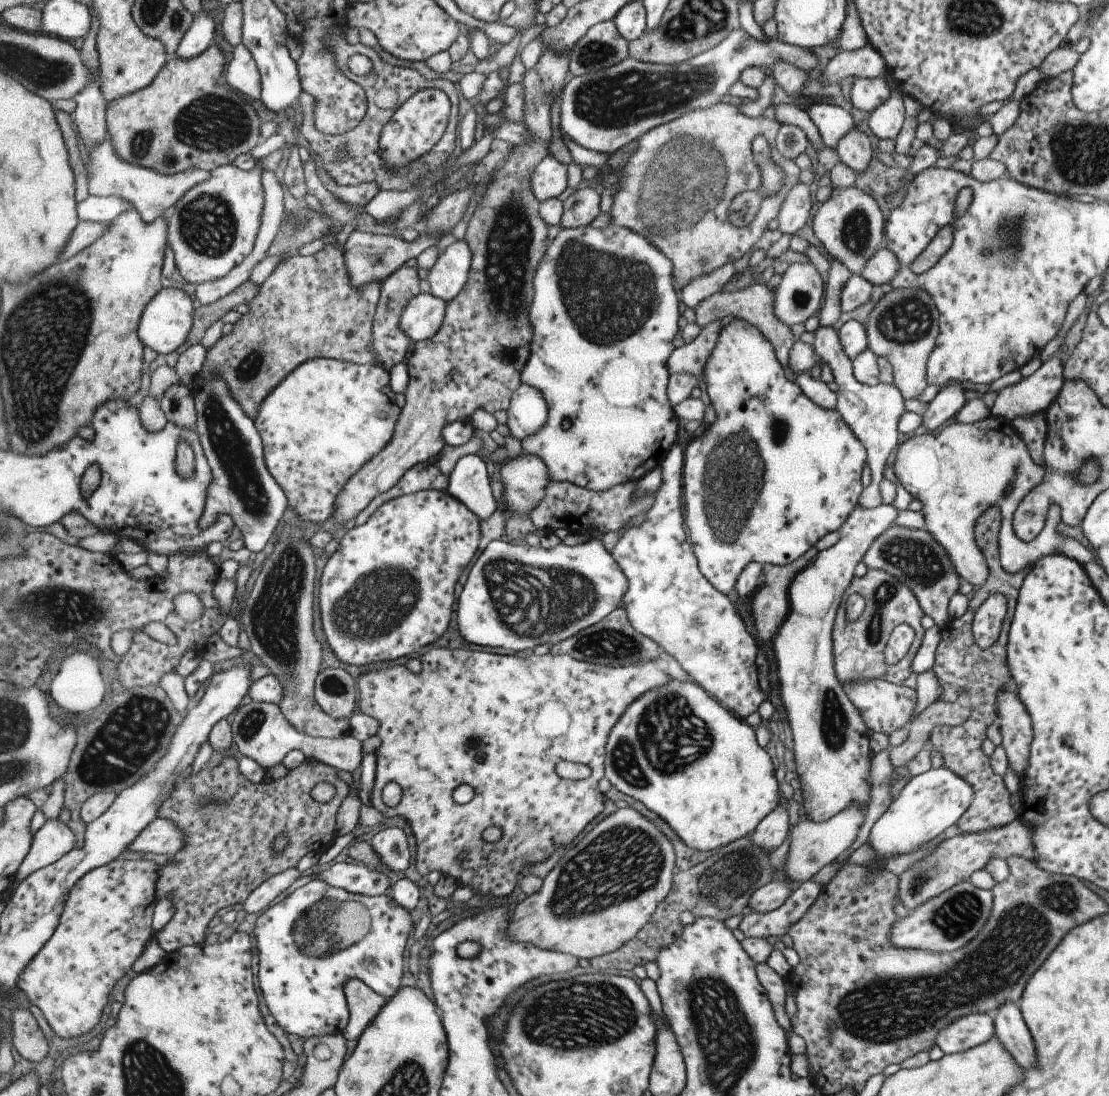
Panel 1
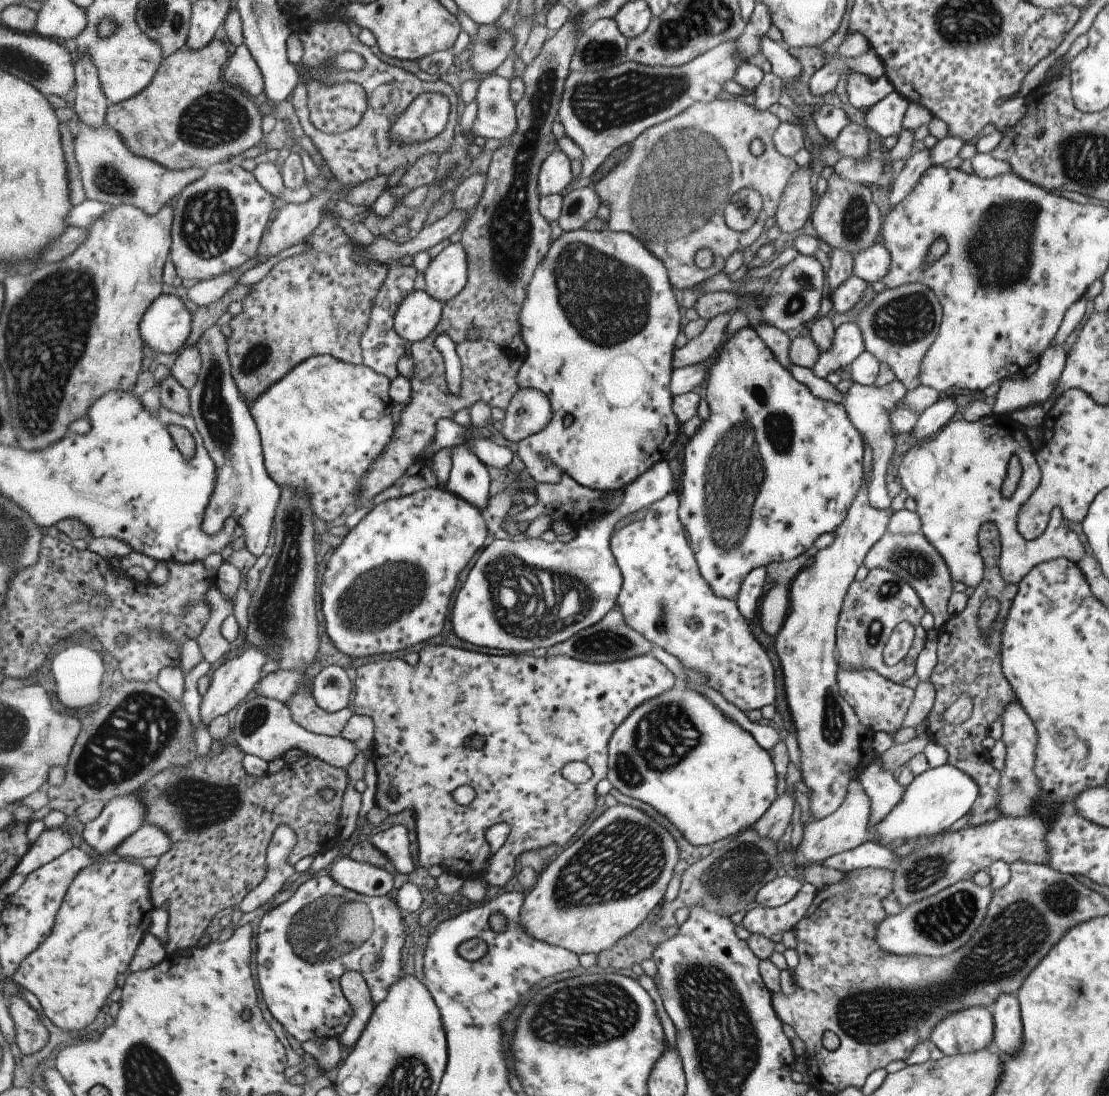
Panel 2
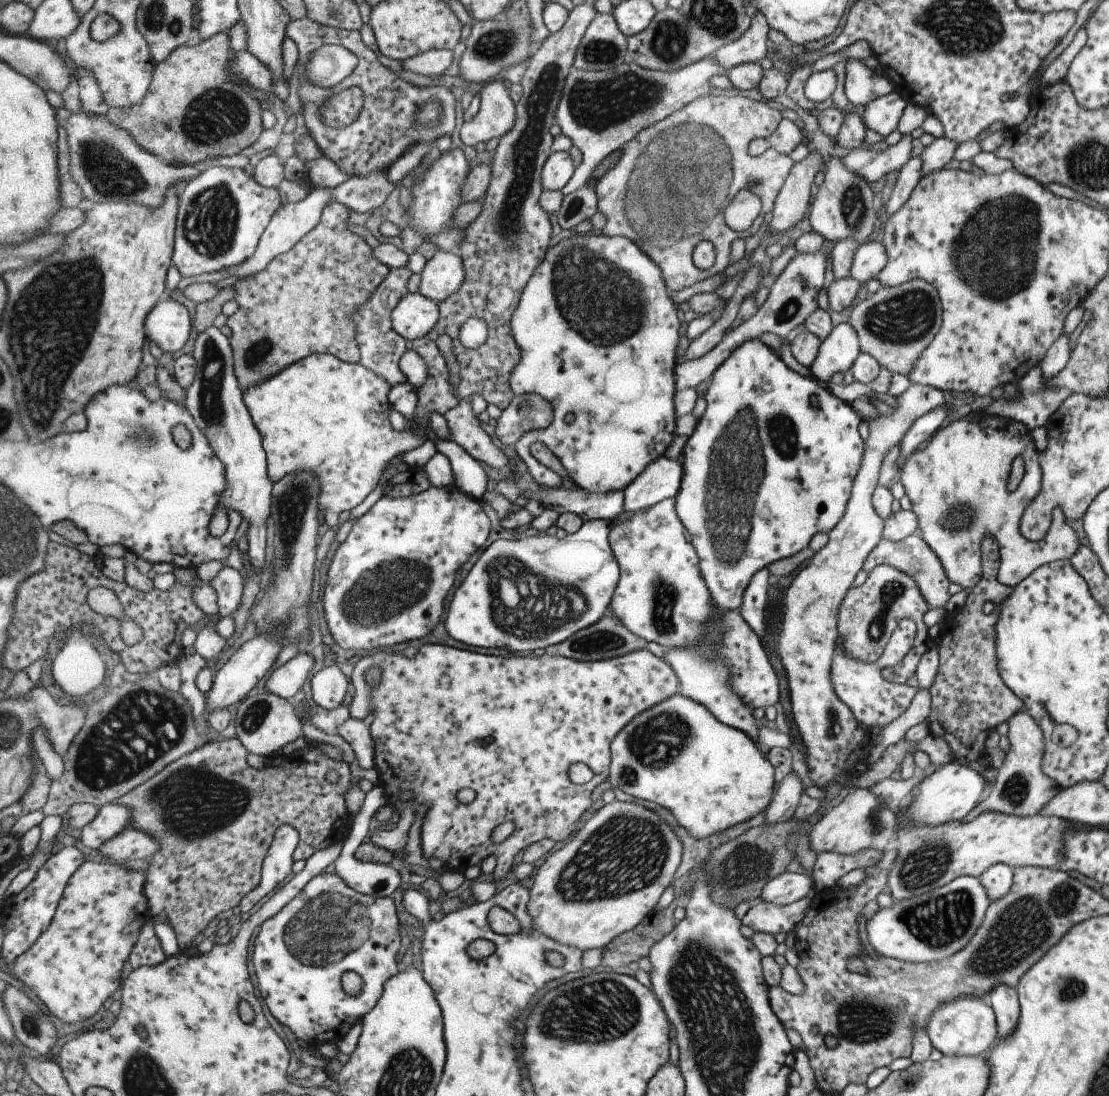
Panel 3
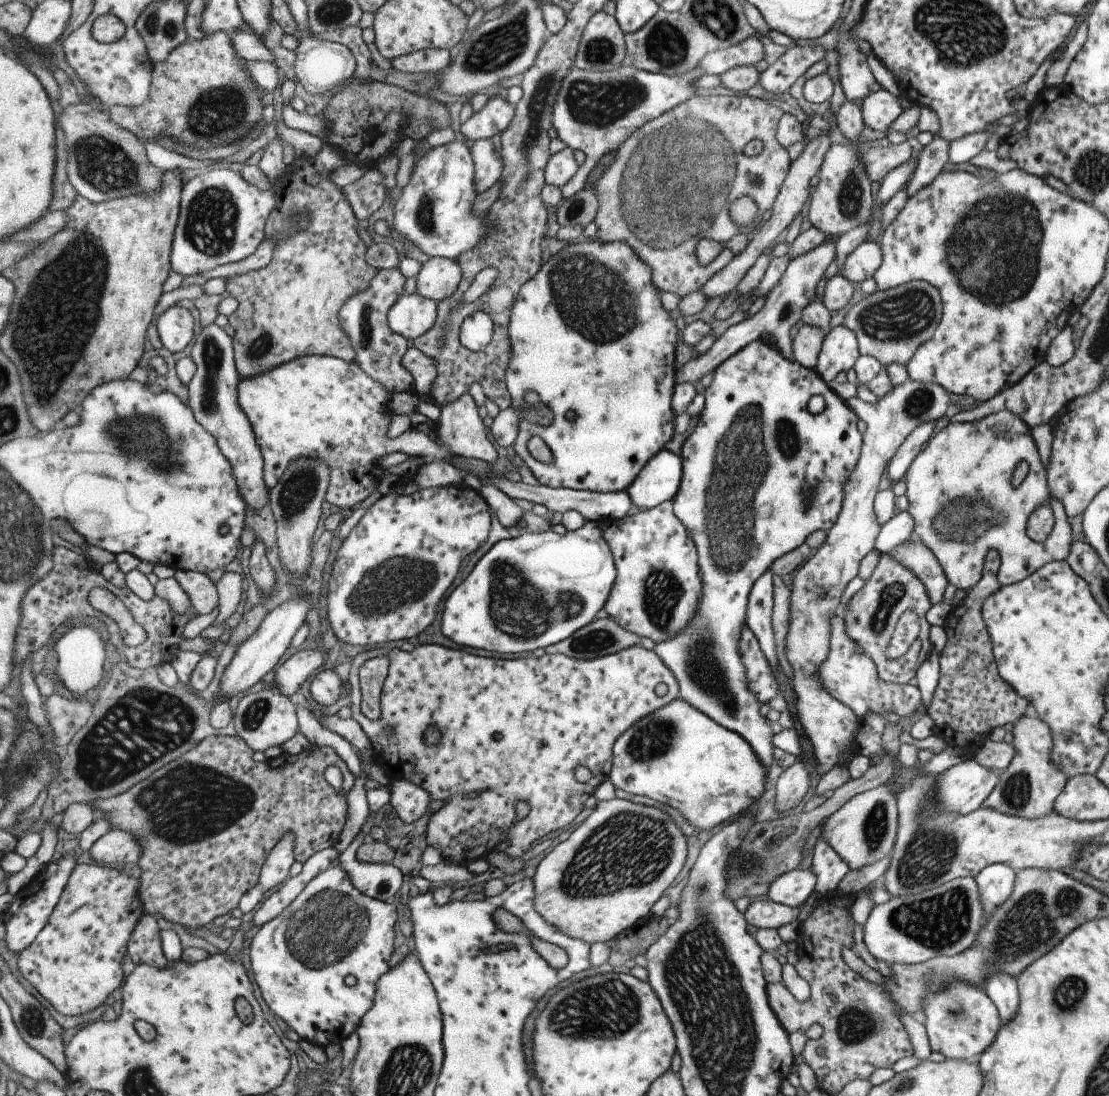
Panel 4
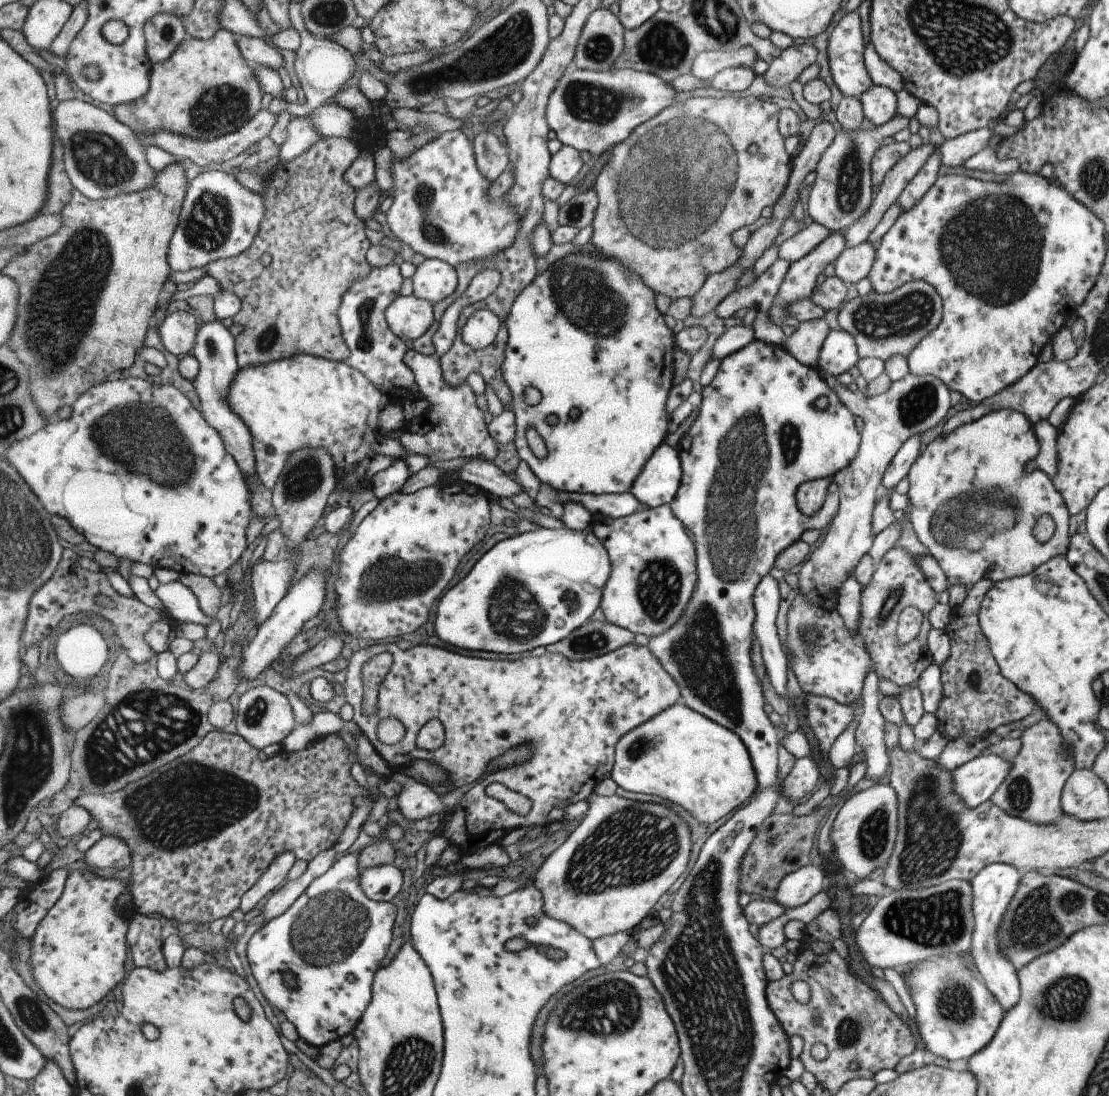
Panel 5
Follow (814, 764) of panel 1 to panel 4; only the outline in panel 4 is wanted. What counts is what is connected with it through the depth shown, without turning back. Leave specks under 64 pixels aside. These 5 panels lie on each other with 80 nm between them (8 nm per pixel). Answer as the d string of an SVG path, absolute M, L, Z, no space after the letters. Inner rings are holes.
M908 378L903 384L894 386L887 394L877 399L875 404L864 403L856 396L844 401L855 413L855 416L865 422L865 432L862 436L860 455L854 469L844 482L841 510L833 526L826 532L823 544L815 550L815 554L811 558L808 558L802 565L799 565L798 569L787 579L790 594L787 633L784 639L785 658L789 666L791 666L793 675L791 684L795 693L796 716L799 719L801 728L803 728L803 732L805 732L805 736L807 736L807 740L811 744L816 762L814 769L820 776L838 764L837 760L841 756L841 750L853 752L849 758L853 758L856 755L855 750L857 750L857 746L855 738L861 726L861 722L853 712L836 698L833 698L815 678L818 667L828 655L830 620L835 614L840 613L842 592L845 585L858 573L861 559L865 554L874 550L874 540L879 532L880 524L877 522L874 513L873 499L874 494L877 492L877 483L879 478L881 478L881 472L883 472L885 464L893 456L893 453L905 440L909 432L915 427L919 427L922 422L936 422L943 415L949 404L949 396L947 394L948 392L938 384L922 383Z

